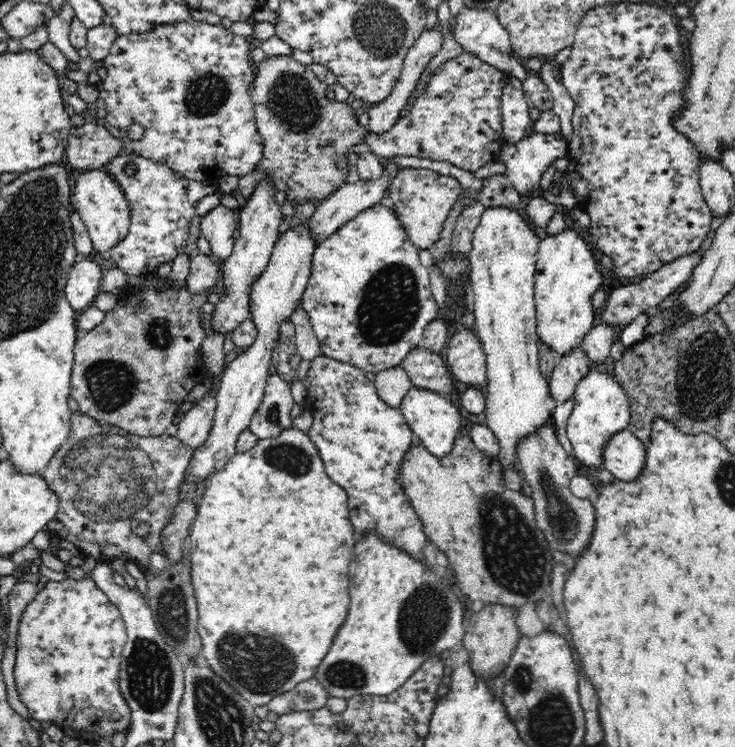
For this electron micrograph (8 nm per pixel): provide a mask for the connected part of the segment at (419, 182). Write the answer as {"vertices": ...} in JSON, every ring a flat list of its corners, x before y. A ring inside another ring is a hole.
{"vertices":[[404,167,394,179,388,194,403,228,418,250,431,248,440,240,444,221,463,191,460,182,452,176,442,175,428,168,413,167]]}

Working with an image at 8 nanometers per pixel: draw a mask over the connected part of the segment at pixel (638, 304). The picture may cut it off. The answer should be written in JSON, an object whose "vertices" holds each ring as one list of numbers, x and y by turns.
{"vertices":[[698,251,689,252,688,254,679,256,678,258,671,260,668,264,659,268,656,272,650,273,639,284,625,285,618,289,613,290,609,299,606,300,606,304,602,310,598,311,598,323,613,324,613,326,619,326,622,330,629,325,638,314,644,312,644,310,651,310,658,306,658,303,668,296,672,291,676,290,683,282,686,282,692,276,694,268,700,264,702,260,702,253]]}

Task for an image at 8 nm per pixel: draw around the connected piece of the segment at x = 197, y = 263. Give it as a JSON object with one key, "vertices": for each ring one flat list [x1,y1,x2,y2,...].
{"vertices":[[199,252,191,258,190,274,184,280,185,287,190,294,202,292,214,287,218,279,222,277,222,272,220,264,212,255]]}

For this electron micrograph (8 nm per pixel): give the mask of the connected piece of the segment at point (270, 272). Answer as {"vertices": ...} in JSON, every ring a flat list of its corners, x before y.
{"vertices":[[310,219,291,226,287,231,279,234,266,268,254,278,250,285,249,311,251,321,256,325,255,341,227,364,217,378,219,386,216,389,217,405,213,416,214,424,210,434,202,446,194,449,194,458,188,470,188,478,182,482,182,502,174,510,174,518,163,534,163,546,167,551,167,564,174,564,182,560,184,540,191,532,191,524,197,515,197,507,192,501,195,492,195,481,208,478,213,472,221,469,235,451,235,444,241,432,249,428,250,421,264,398,266,382,270,378,270,365,274,348,278,346,282,324,291,320,296,308,301,306,302,294,308,288,308,280,312,276,312,258,316,250,316,237,312,233]]}

